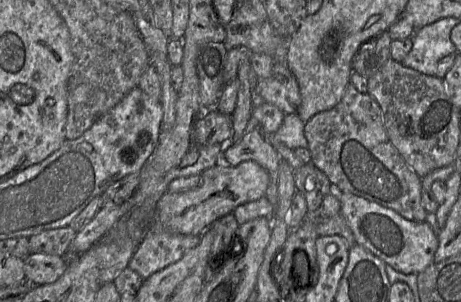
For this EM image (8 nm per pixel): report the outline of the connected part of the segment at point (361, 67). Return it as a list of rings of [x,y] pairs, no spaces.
[[[386,30],[364,42],[352,58],[352,71],[367,79],[376,74],[391,58],[392,41]]]

